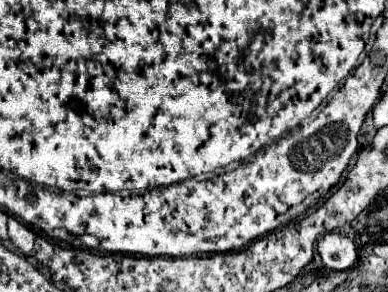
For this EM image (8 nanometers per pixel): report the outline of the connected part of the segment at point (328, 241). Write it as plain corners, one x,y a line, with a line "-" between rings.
337,232
321,236
321,240
317,242
317,252
323,264
331,270
347,270
357,262
355,244
347,236

